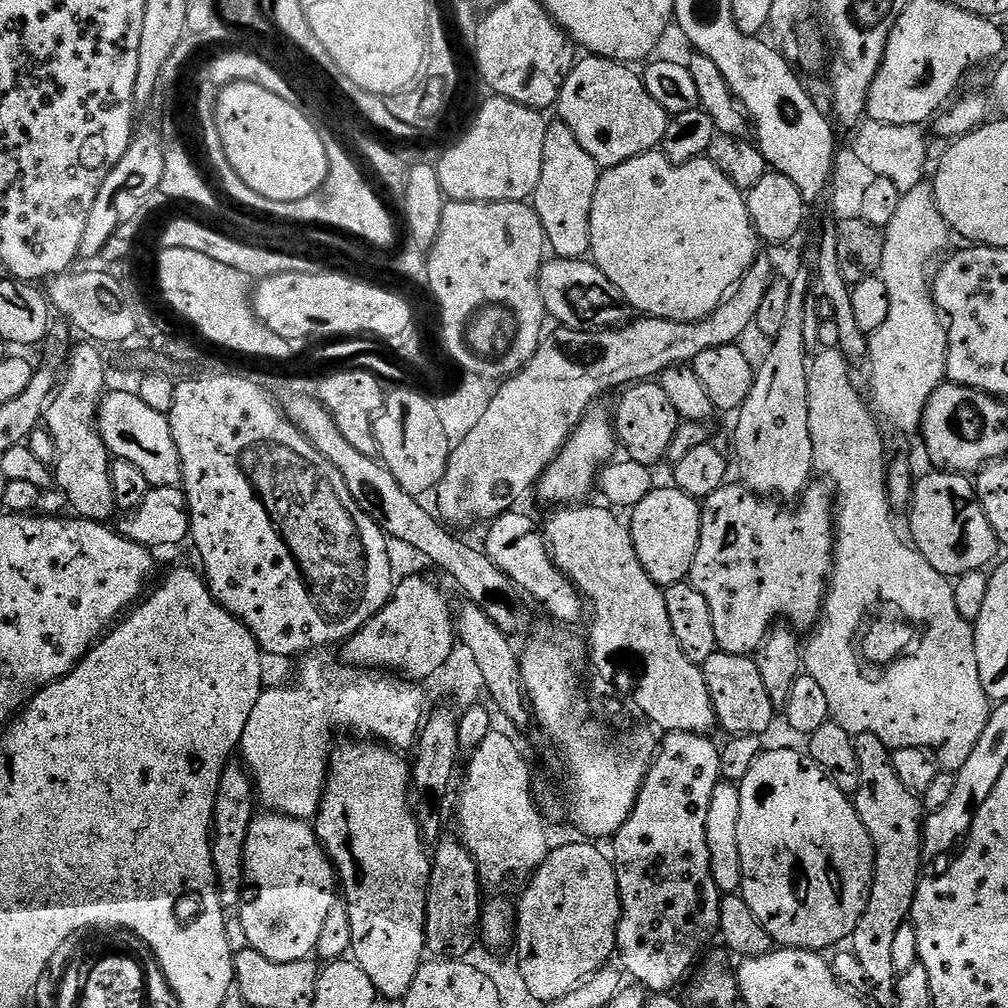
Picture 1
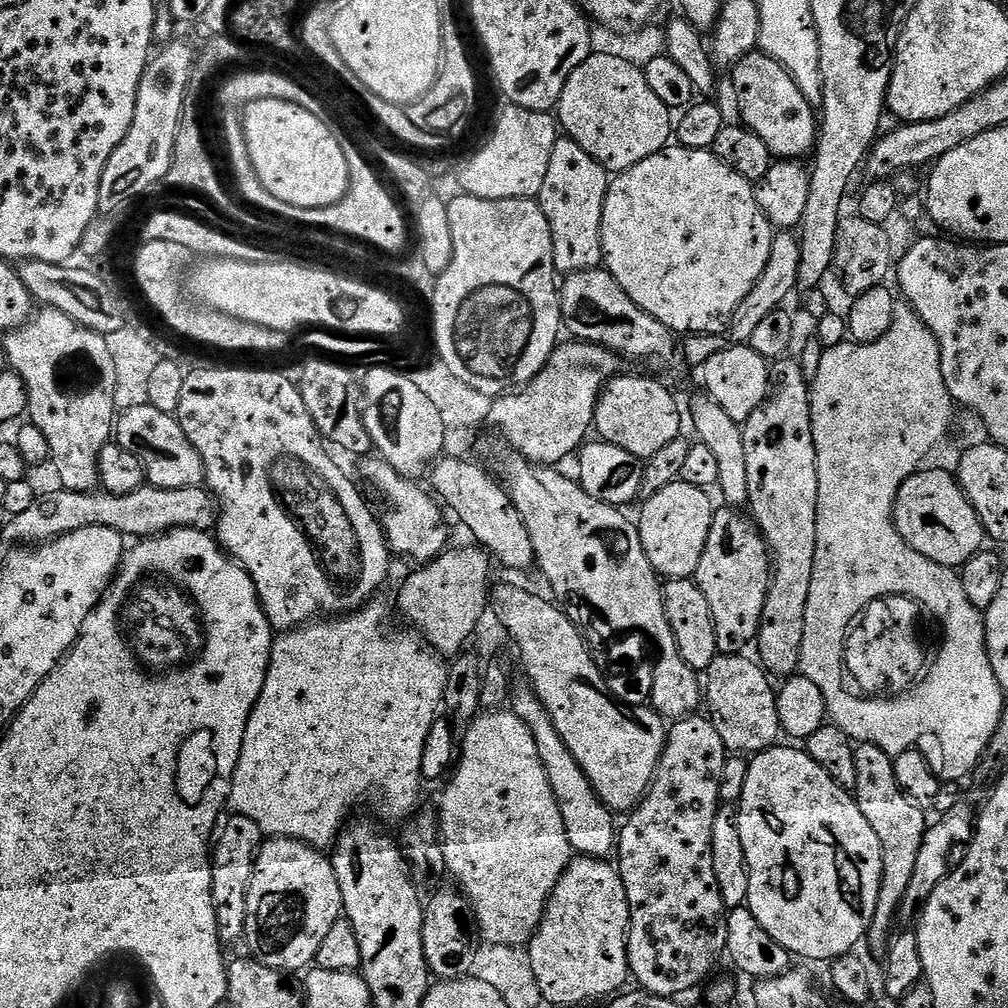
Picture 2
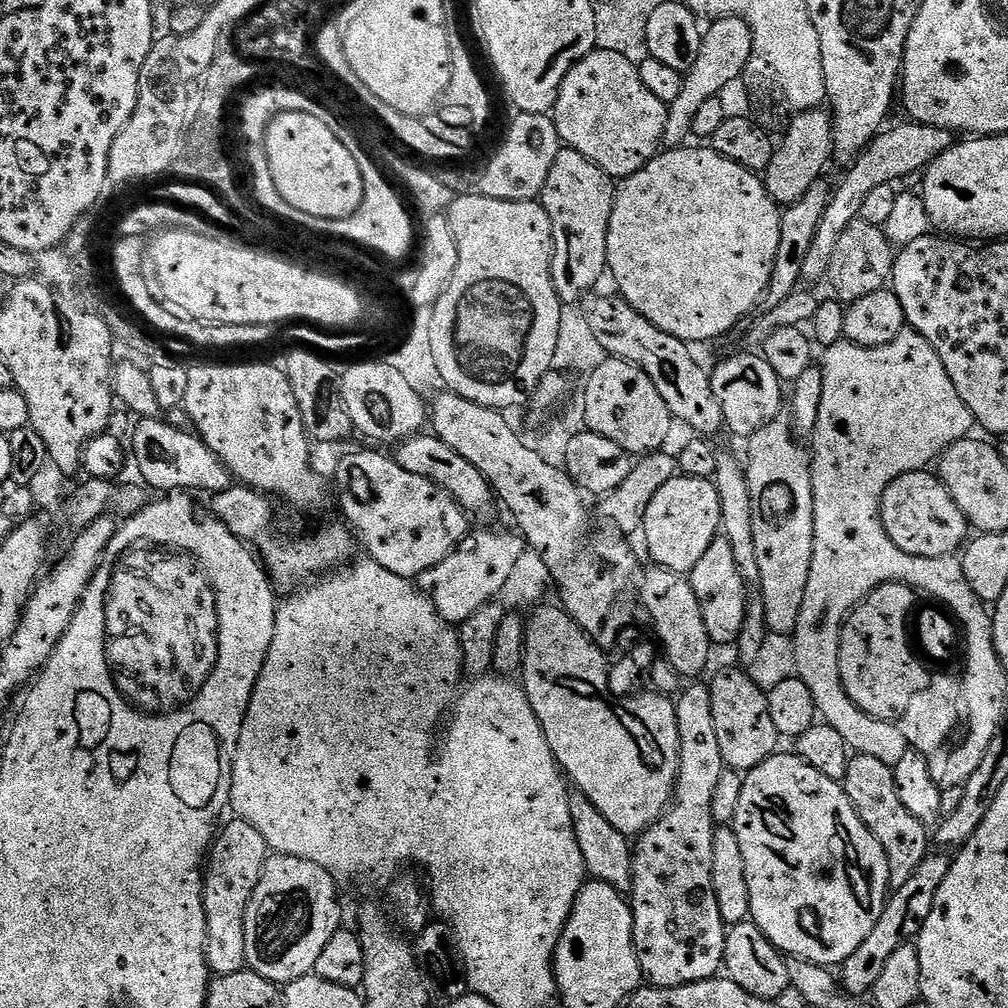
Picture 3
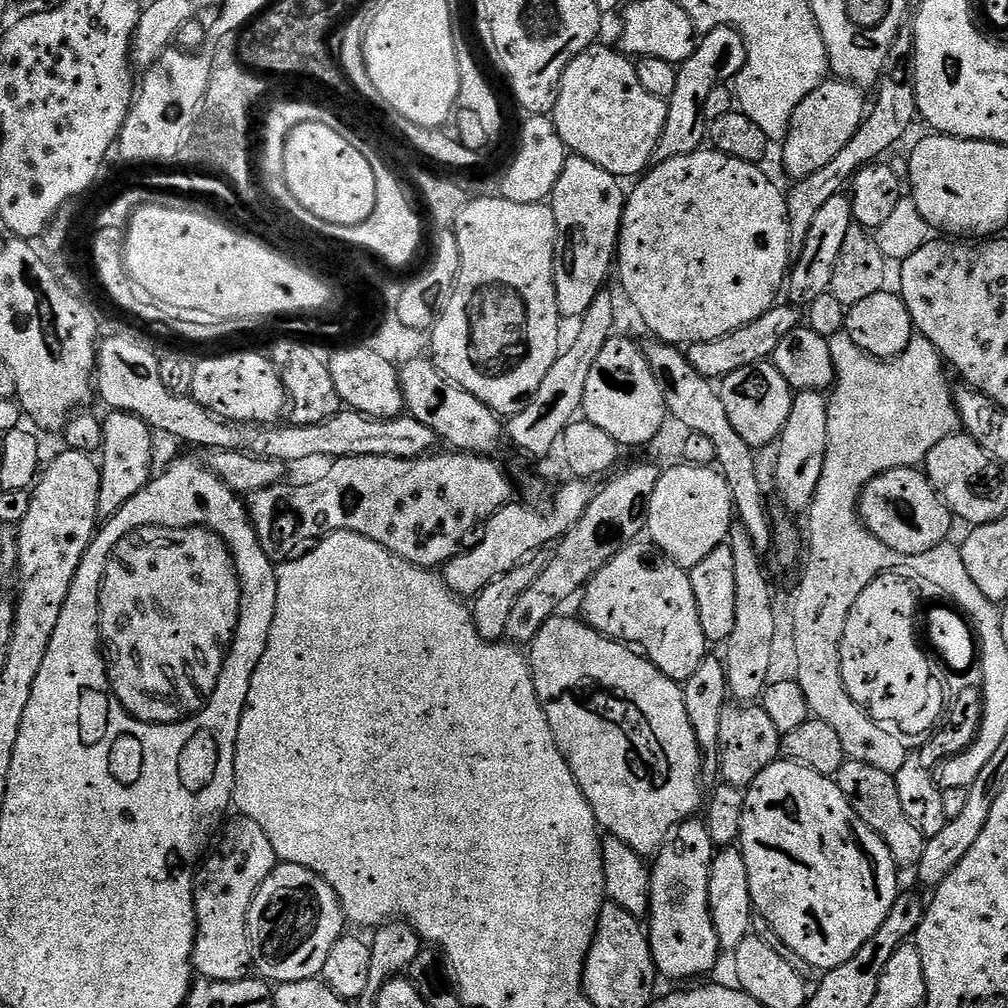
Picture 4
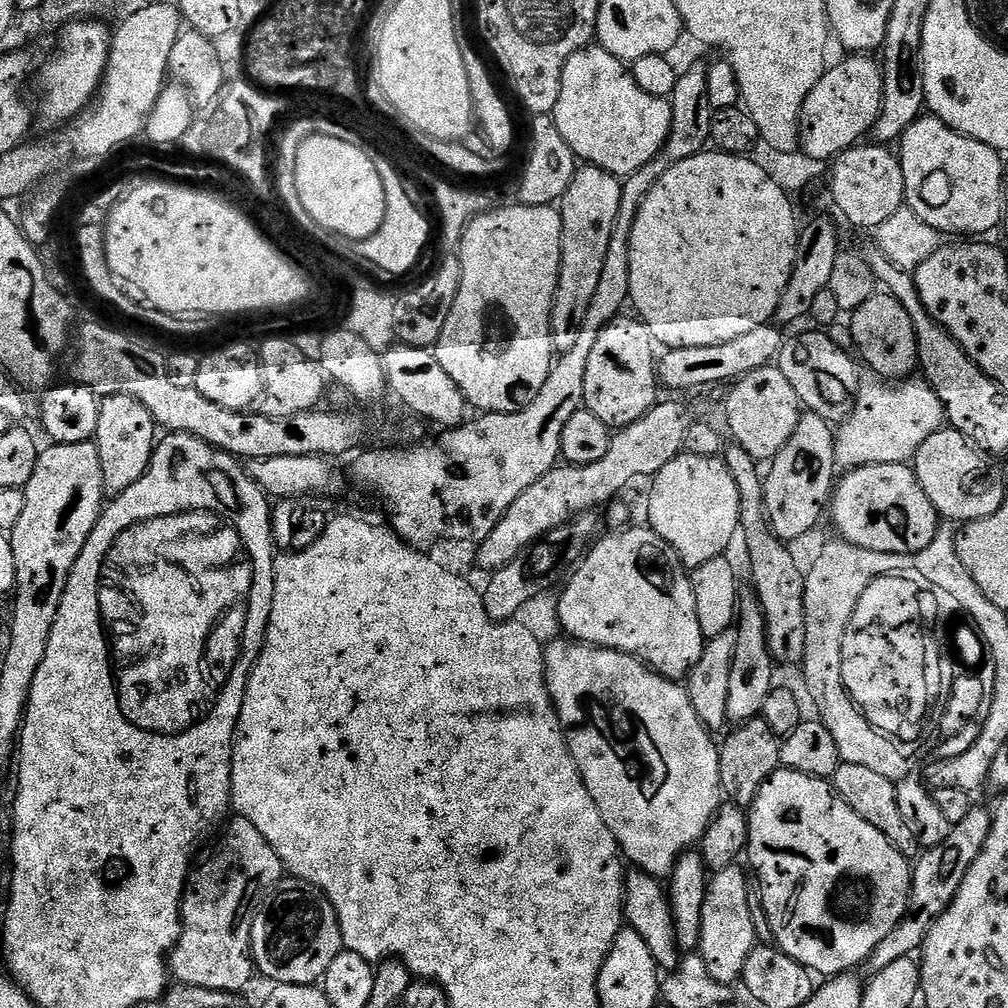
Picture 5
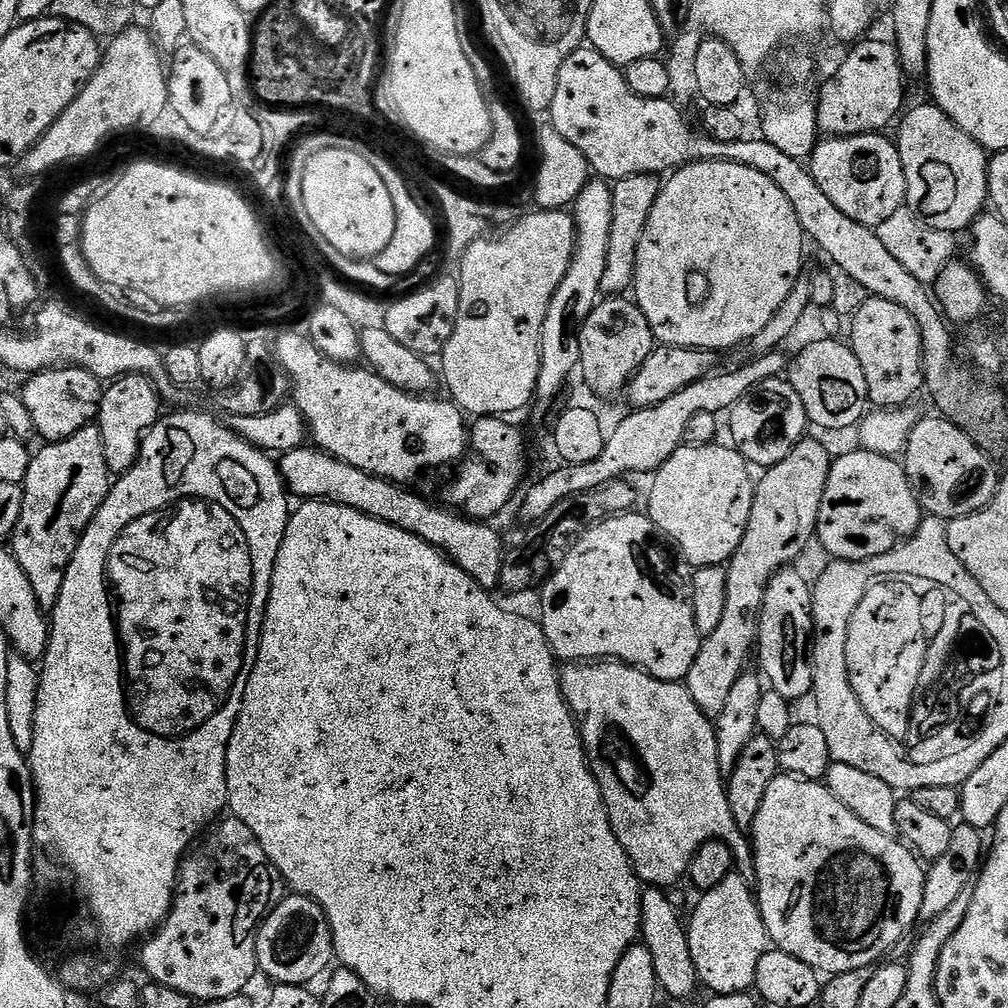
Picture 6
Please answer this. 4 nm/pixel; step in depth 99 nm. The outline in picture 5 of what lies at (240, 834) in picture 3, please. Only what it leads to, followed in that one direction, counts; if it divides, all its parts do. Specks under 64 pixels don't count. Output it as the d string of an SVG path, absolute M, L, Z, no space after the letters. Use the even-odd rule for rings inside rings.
M241 816L232 818L220 849L201 868L193 867L184 885L180 937L170 953L171 975L181 984L243 993L252 972L254 976L252 917L262 897L285 876L284 864L274 846L258 834L258 826Z

